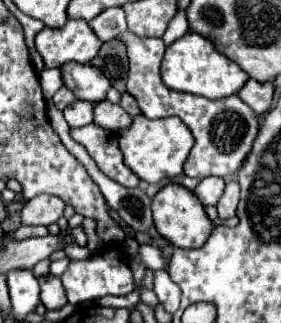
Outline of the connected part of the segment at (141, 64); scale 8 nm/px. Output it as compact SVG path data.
M125 31L119 39L125 41L127 57L129 57L127 93L131 93L137 99L141 113L149 119L177 115L195 135L193 151L185 161L185 175L195 179L205 179L209 175L227 177L237 173L245 157L249 155L251 145L259 131L259 121L253 109L249 109L249 105L245 105L237 95L211 101L199 95L189 95L165 87L159 75L159 65L165 51L163 39L143 39L129 31Z

